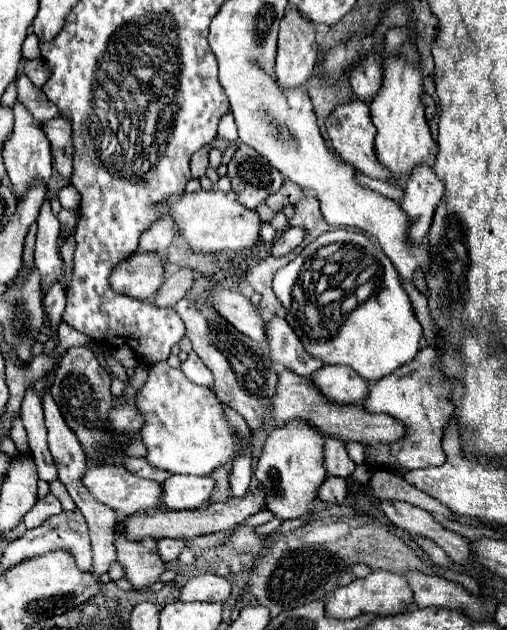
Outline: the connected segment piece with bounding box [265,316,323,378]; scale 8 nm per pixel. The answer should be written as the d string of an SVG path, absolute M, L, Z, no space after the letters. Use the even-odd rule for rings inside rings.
M273 316L265 322L265 334L267 334L267 354L271 362L277 362L285 366L287 370L309 378L315 370L319 370L323 364L315 358L311 358L291 326L285 318Z

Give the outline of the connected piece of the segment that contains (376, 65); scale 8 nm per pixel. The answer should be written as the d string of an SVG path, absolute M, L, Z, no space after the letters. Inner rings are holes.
M369 56L367 60L363 60L361 64L357 64L351 74L349 74L353 92L357 94L357 98L369 102L375 98L375 94L379 92L379 88L383 86L383 66L381 60L377 60L377 56Z

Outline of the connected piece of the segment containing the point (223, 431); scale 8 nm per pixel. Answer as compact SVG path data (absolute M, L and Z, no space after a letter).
M167 362L149 368L149 378L135 398L135 408L145 416L139 434L147 446L147 462L169 474L209 474L221 464L231 464L241 446L213 392L207 386L189 382Z

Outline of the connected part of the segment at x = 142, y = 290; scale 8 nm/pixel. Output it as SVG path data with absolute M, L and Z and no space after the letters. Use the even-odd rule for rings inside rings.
M135 252L113 268L109 282L119 294L149 300L163 284L163 262L153 252Z

